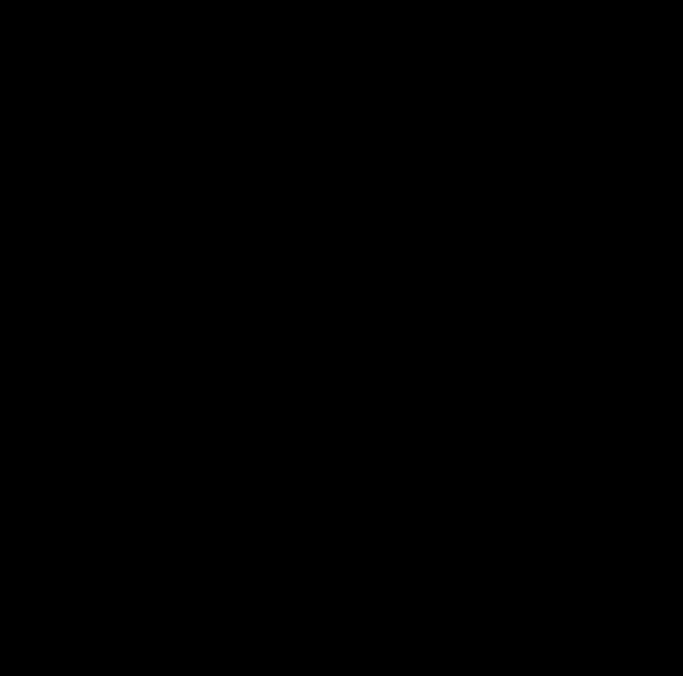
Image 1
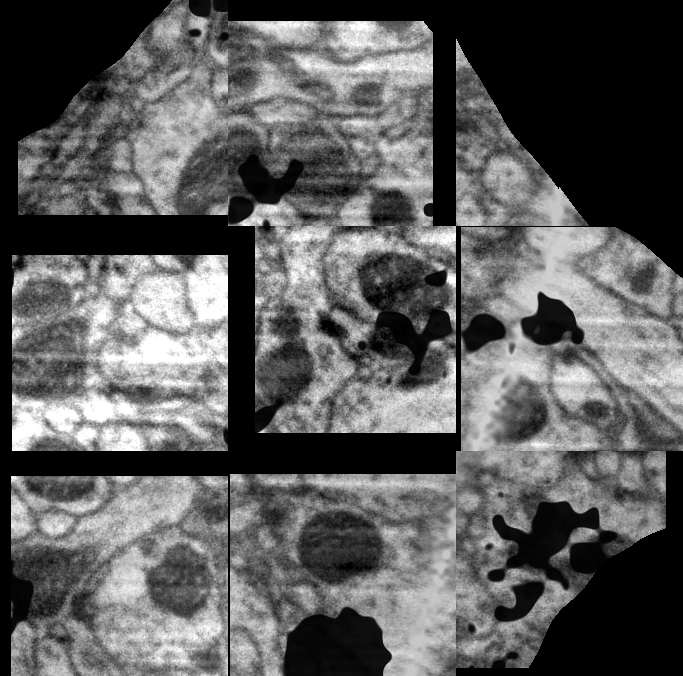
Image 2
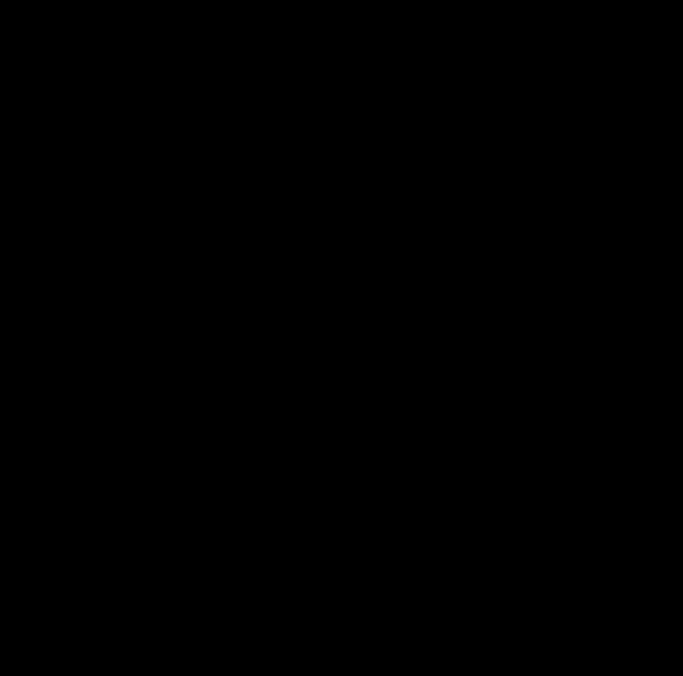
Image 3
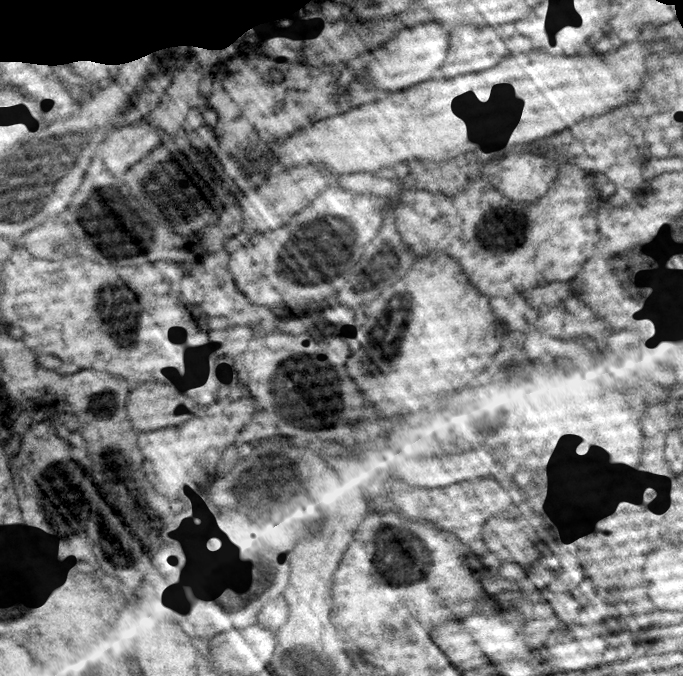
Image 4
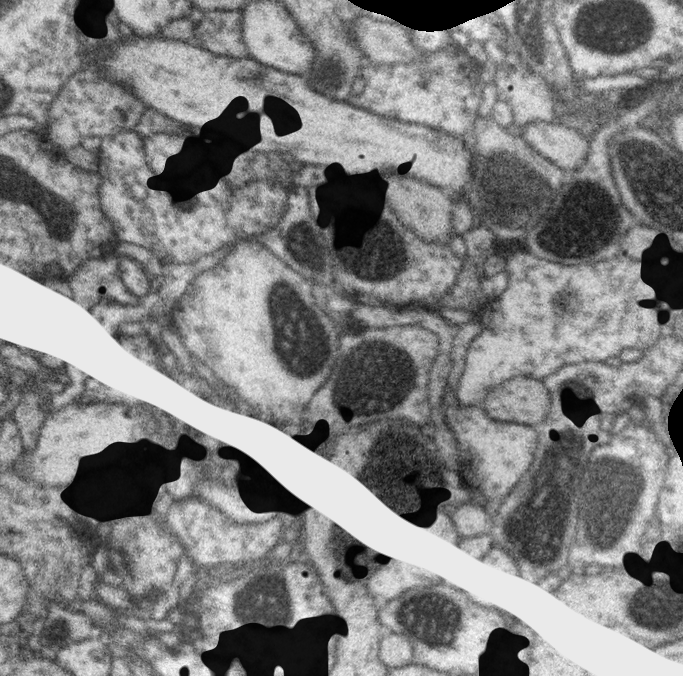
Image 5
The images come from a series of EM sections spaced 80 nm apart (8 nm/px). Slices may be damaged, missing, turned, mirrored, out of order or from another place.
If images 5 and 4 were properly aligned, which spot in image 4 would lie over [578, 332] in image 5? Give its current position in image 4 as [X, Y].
[104, 338]

